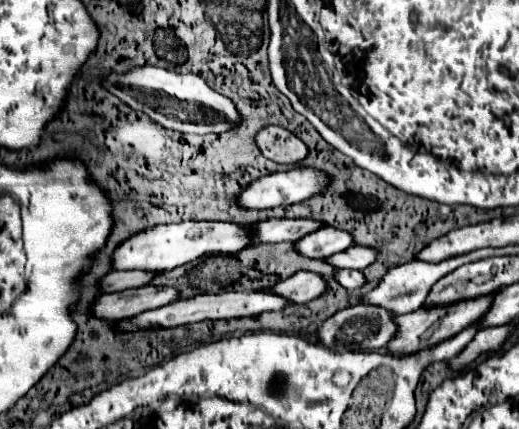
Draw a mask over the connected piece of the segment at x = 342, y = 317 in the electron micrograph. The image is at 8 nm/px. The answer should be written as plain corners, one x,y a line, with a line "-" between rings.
349,306
333,316
329,316
317,330
317,342
325,348
331,348
333,352
365,352
365,350
381,350
385,344
393,338
395,324
393,316
377,306

